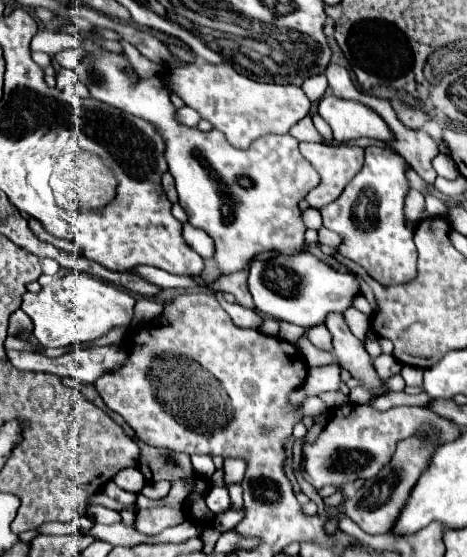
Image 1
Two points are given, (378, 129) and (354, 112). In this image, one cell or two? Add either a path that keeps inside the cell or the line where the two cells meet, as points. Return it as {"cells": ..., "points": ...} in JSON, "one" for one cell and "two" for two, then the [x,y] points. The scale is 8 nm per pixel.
{"cells":"one","points":[[367,118]]}

